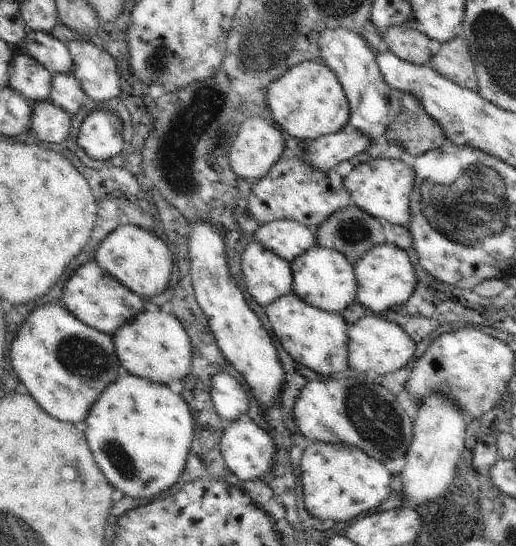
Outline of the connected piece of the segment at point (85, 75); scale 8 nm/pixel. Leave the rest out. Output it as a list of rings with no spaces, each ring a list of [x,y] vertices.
[[[83,37],[72,40],[67,45],[74,62],[71,73],[80,81],[86,98],[92,99],[96,106],[122,95],[122,74],[109,52]]]

